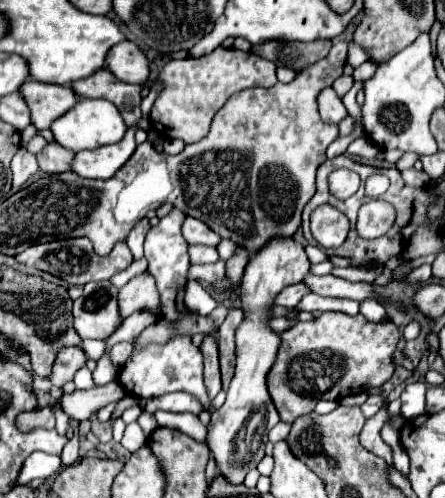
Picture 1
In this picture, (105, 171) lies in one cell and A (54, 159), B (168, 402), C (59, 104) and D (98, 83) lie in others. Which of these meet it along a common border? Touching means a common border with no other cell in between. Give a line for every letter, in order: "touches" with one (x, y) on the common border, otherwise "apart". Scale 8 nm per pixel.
A: touches (71, 162)
B: apart
C: apart
D: touches (135, 124)

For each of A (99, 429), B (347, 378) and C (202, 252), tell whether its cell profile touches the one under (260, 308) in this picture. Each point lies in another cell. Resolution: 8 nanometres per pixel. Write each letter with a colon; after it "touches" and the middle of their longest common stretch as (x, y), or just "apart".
A: apart
B: touches (267, 379)
C: apart

